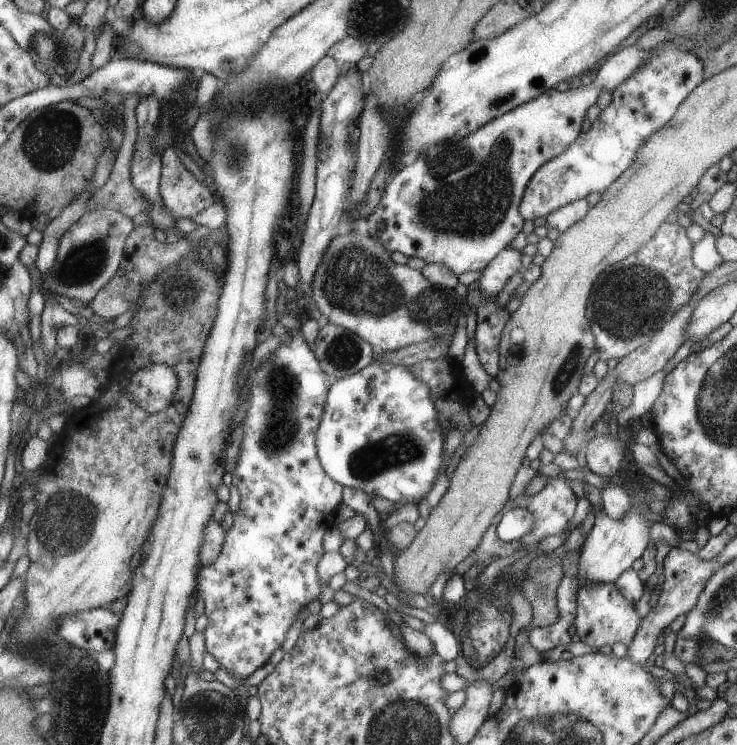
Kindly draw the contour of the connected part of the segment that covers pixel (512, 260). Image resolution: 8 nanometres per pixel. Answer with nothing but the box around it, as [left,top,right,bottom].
[477,247,521,299]

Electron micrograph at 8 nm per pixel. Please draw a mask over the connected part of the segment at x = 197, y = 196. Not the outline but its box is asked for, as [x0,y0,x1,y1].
[158,147,216,218]

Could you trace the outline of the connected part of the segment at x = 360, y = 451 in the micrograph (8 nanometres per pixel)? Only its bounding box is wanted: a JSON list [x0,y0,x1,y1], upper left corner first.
[315,354,441,506]

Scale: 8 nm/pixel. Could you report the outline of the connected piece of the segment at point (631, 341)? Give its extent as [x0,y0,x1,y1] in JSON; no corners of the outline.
[586,222,703,360]

